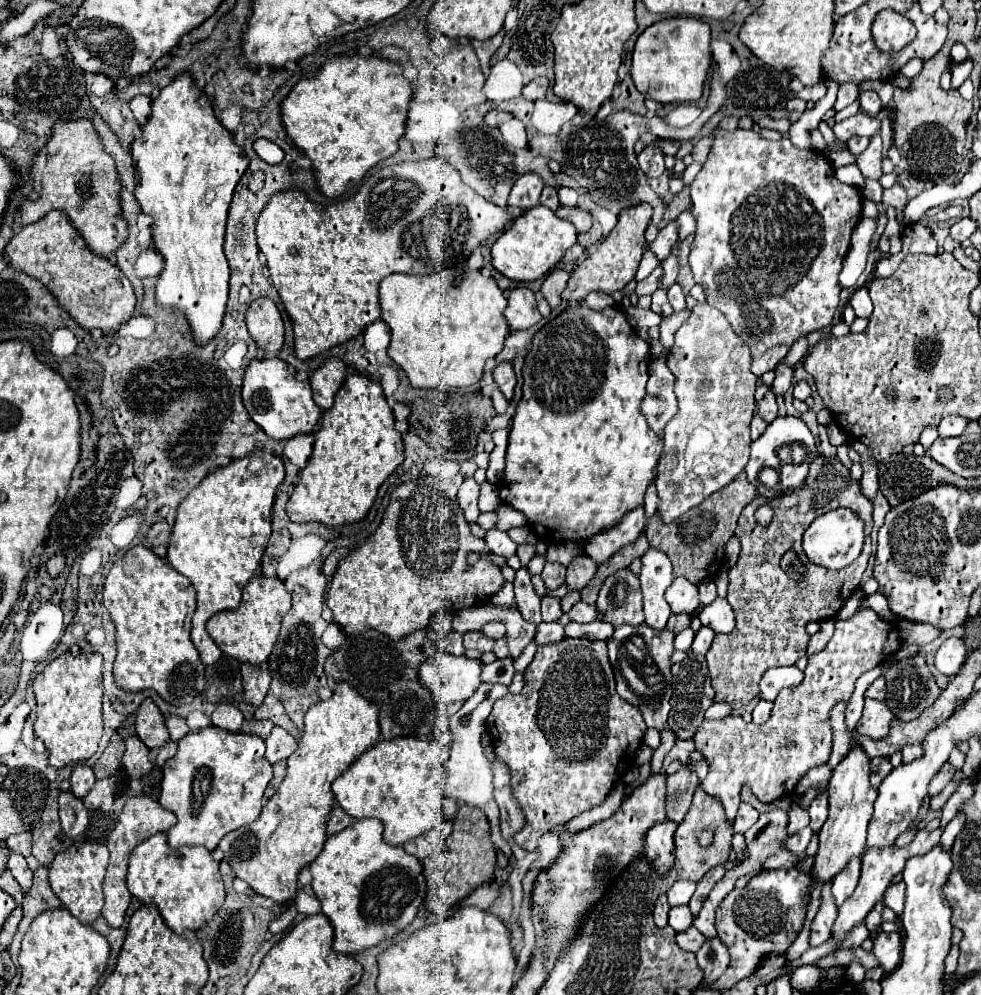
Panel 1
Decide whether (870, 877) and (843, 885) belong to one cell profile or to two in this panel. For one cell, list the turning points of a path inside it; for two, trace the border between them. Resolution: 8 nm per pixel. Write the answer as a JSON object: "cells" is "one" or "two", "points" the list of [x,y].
{"cells":"two","points":[[838,906],[841,906],[853,895],[859,884],[862,856]]}

